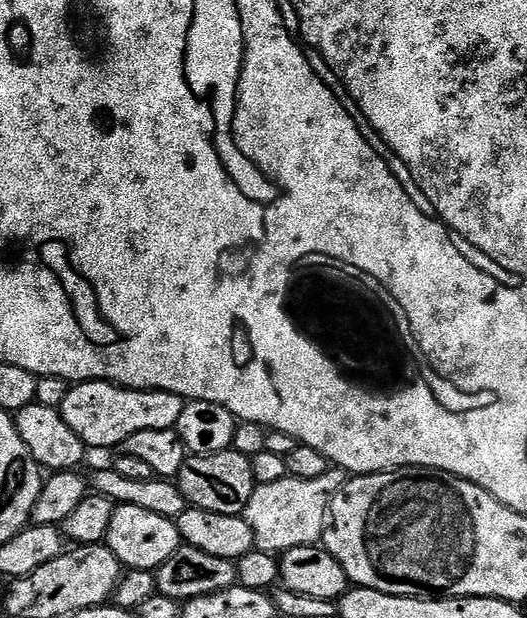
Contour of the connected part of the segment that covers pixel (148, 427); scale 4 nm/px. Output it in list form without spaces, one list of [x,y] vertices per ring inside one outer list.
[[[83,381],[70,387],[67,399],[63,399],[60,410],[67,427],[71,427],[71,431],[75,431],[75,435],[79,435],[79,439],[83,439],[83,443],[90,450],[116,450],[127,439],[131,439],[135,431],[163,431],[174,428],[179,415],[183,415],[185,403],[186,398],[158,389],[126,389],[114,385],[112,381]]]

